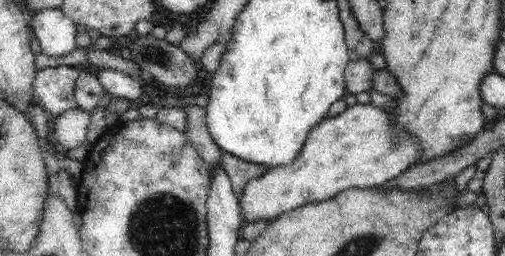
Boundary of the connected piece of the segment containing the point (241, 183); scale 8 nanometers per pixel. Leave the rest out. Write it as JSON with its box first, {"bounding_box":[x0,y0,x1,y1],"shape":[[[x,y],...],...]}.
{"bounding_box":[220,152,267,204],"shape":[[[222,152],[220,167],[229,177],[232,191],[234,191],[236,199],[238,199],[238,204],[246,184],[256,180],[256,178],[262,178],[267,172],[265,166],[246,163],[236,156],[231,156],[228,152]]]}

